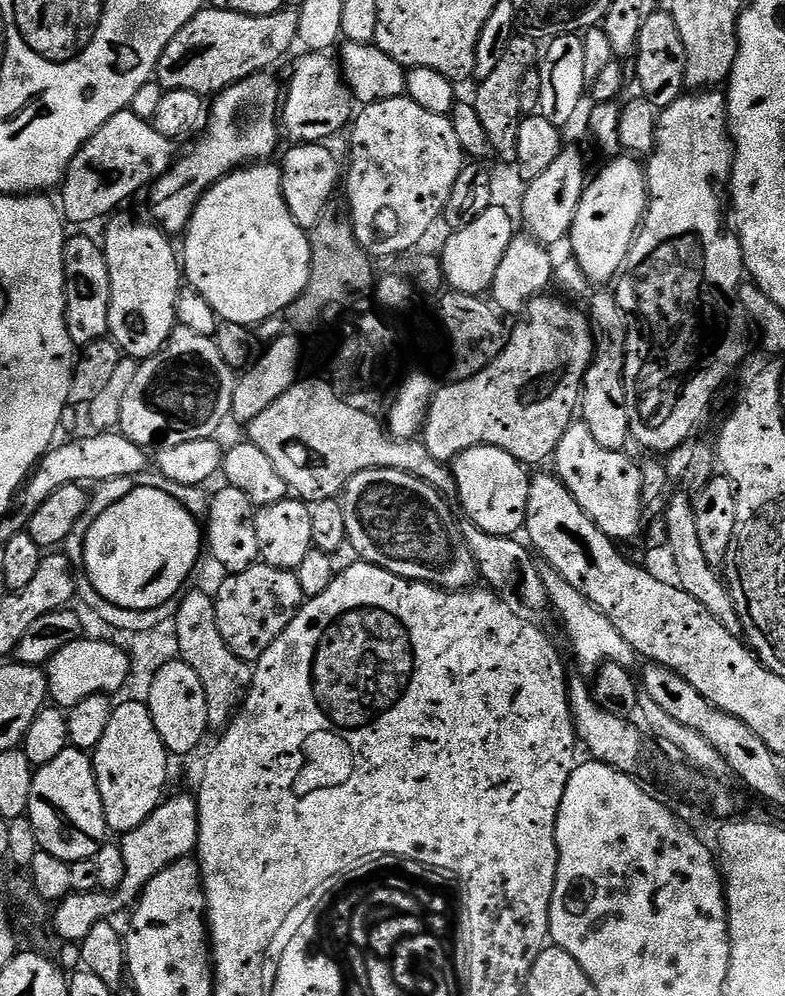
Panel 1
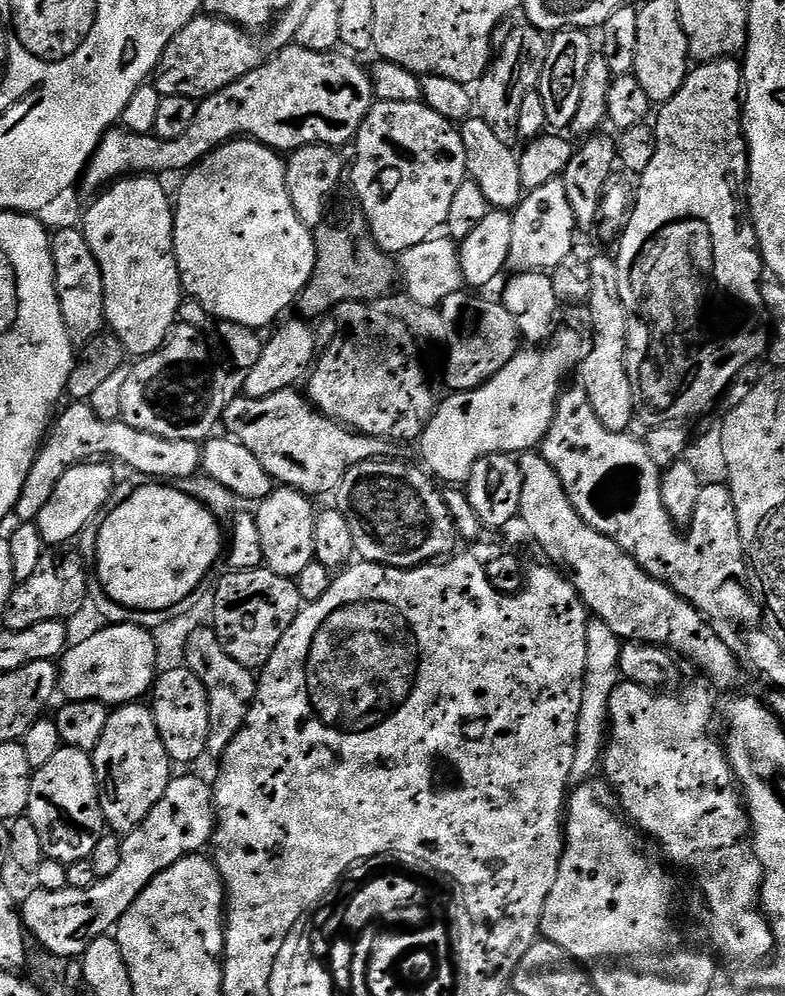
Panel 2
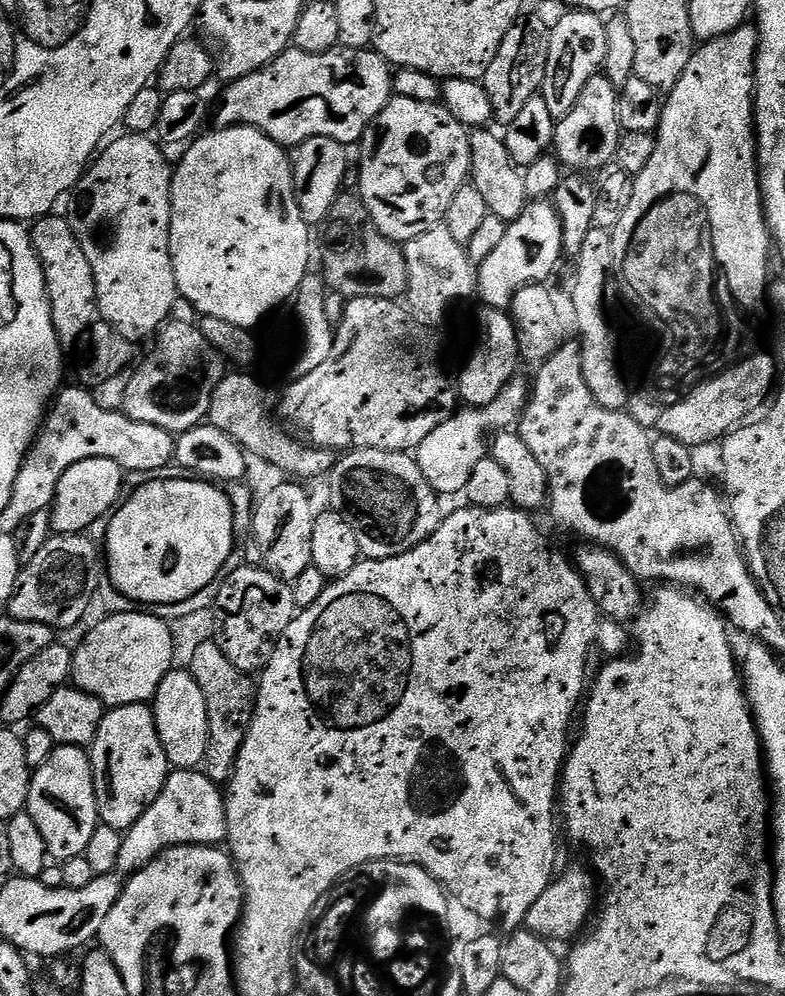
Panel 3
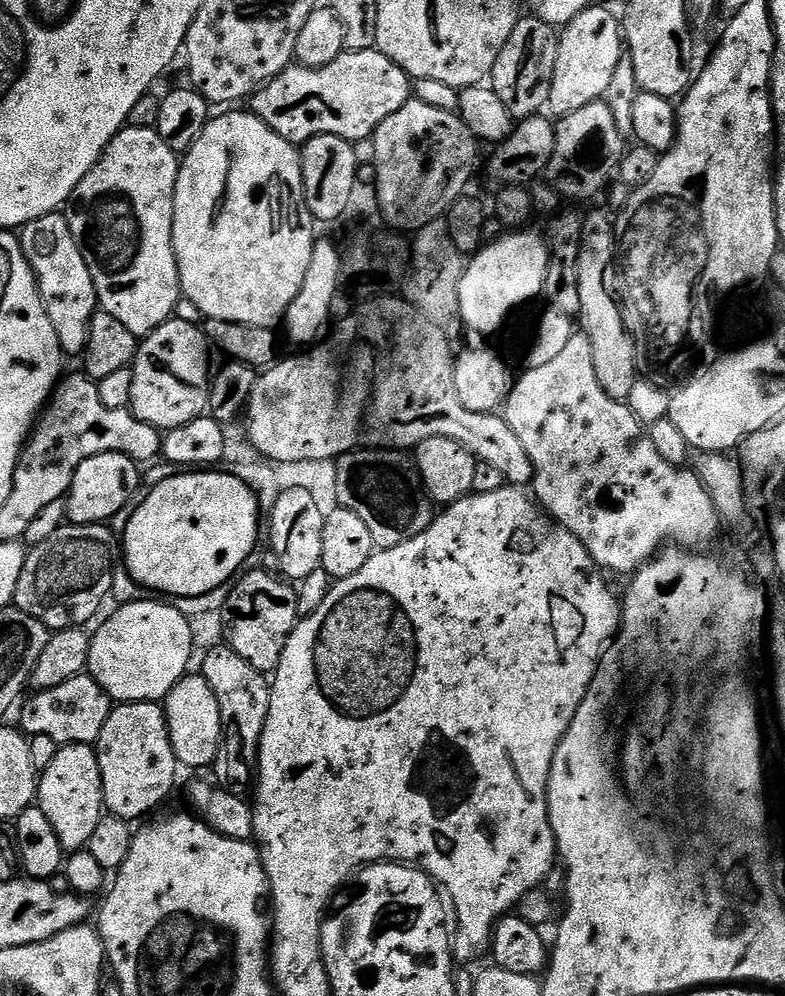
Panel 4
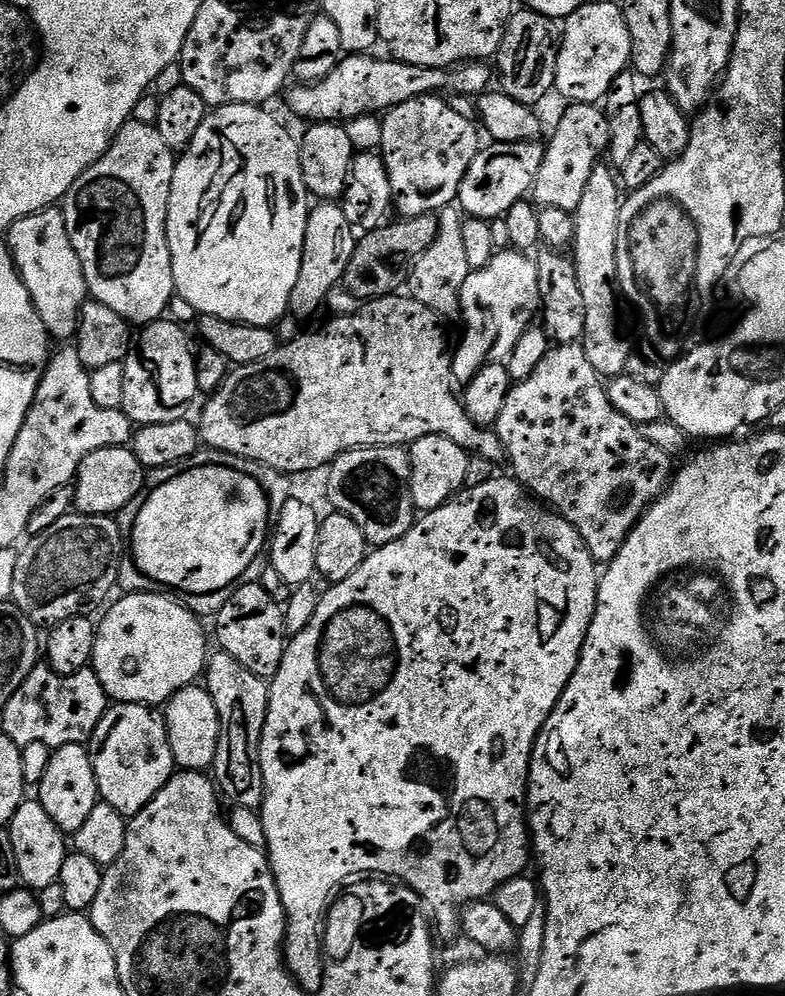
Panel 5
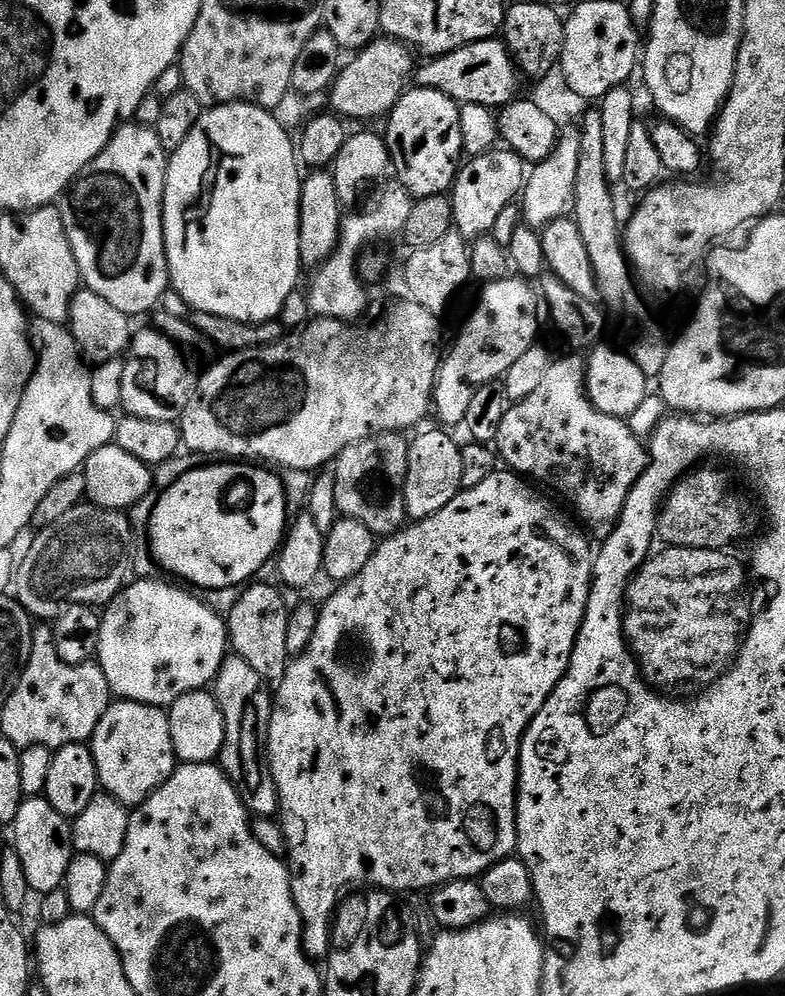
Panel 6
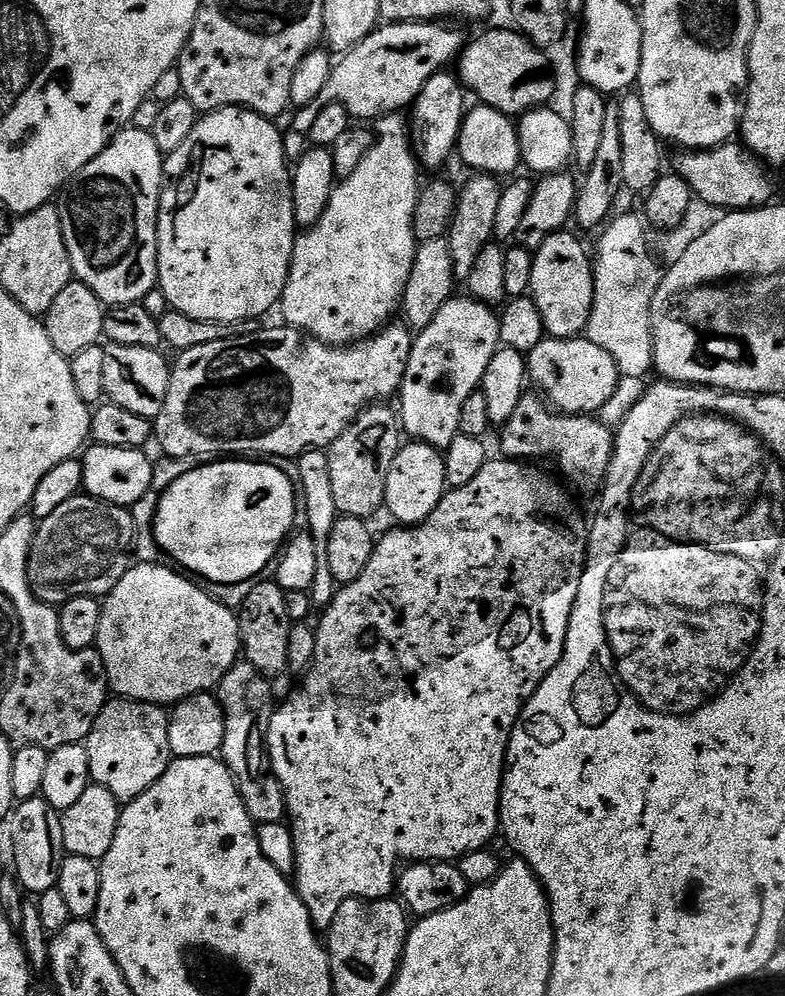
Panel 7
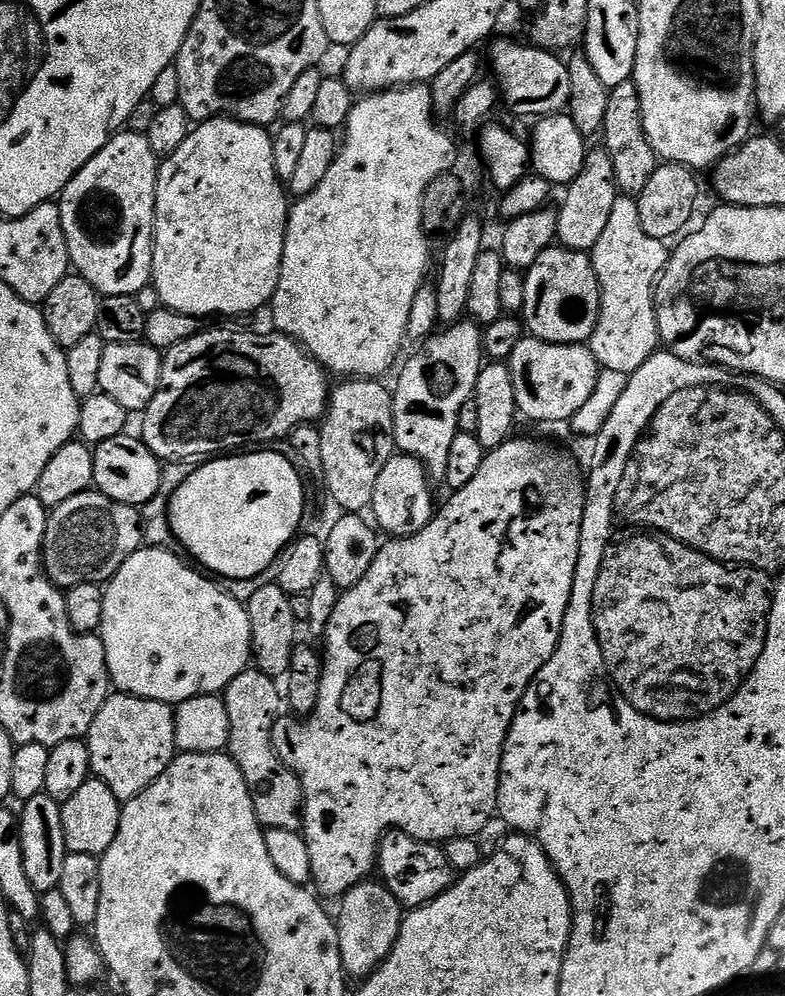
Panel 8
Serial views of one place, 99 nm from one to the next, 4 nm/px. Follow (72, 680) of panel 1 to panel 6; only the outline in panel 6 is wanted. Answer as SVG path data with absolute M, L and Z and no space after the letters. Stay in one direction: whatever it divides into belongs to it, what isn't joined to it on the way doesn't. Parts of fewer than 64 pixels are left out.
M140 578L137 579L137 584L129 583L127 586L120 589L112 601L103 609L100 617L100 637L98 638L98 650L96 656L98 662L102 666L102 670L106 674L106 682L112 688L113 697L121 700L133 700L134 702L142 702L143 704L152 704L155 708L164 708L171 706L178 698L182 698L182 694L187 692L198 692L207 689L213 683L218 674L218 670L222 666L225 656L229 655L230 645L228 643L228 625L225 617L220 616L212 608L207 608L202 601L191 591L185 590L183 587L171 588L168 584L159 584L159 579L156 578Z

